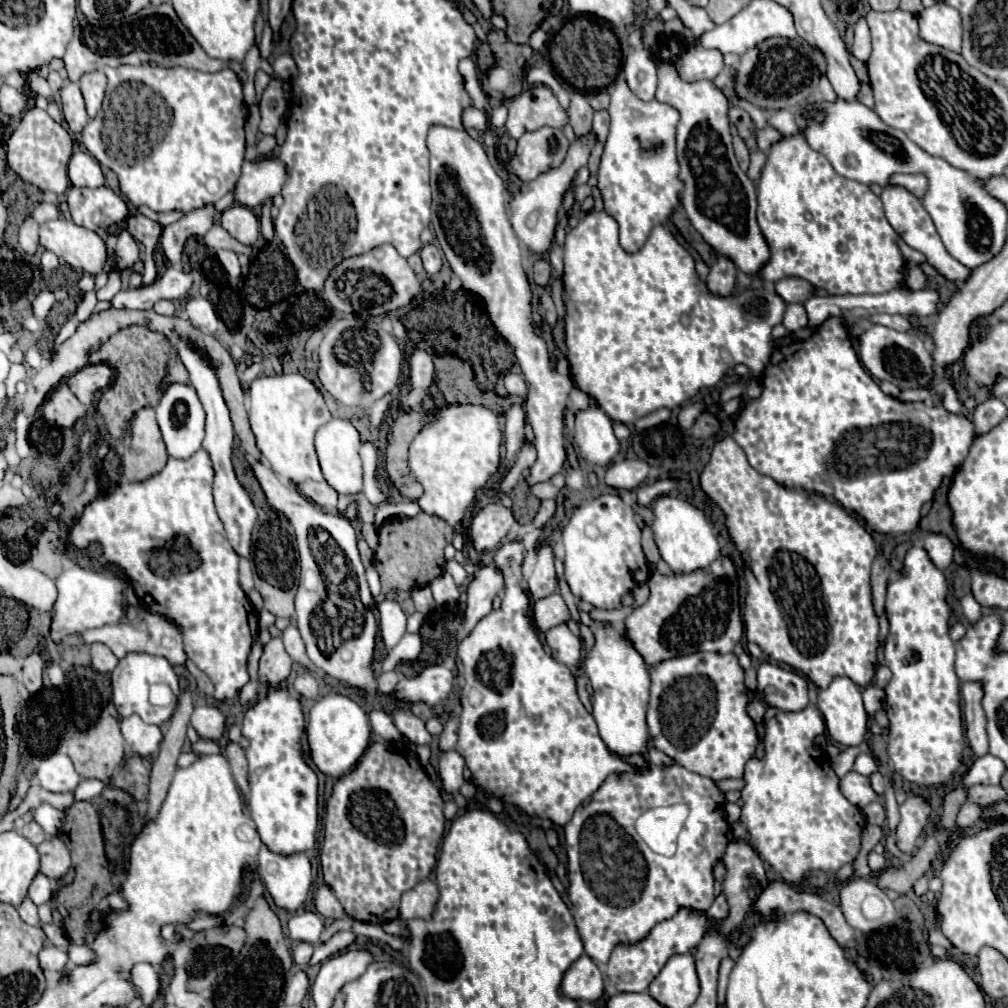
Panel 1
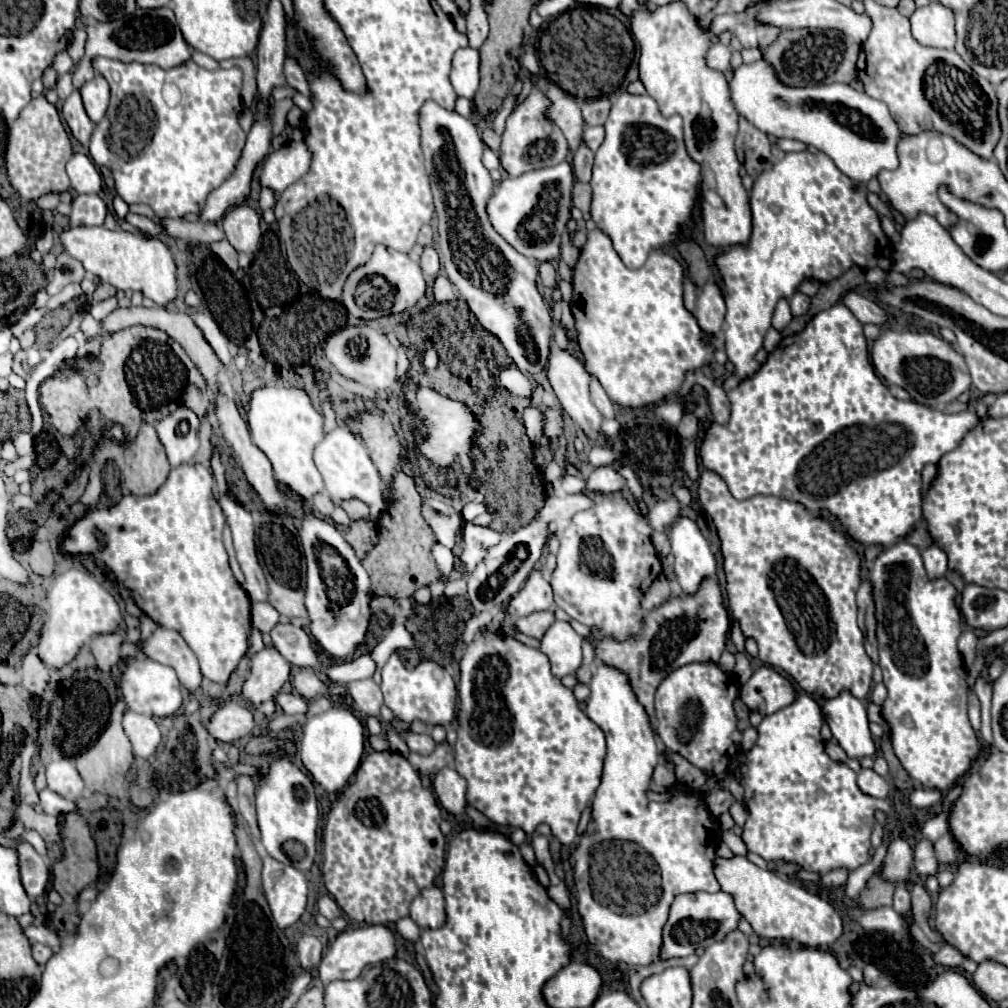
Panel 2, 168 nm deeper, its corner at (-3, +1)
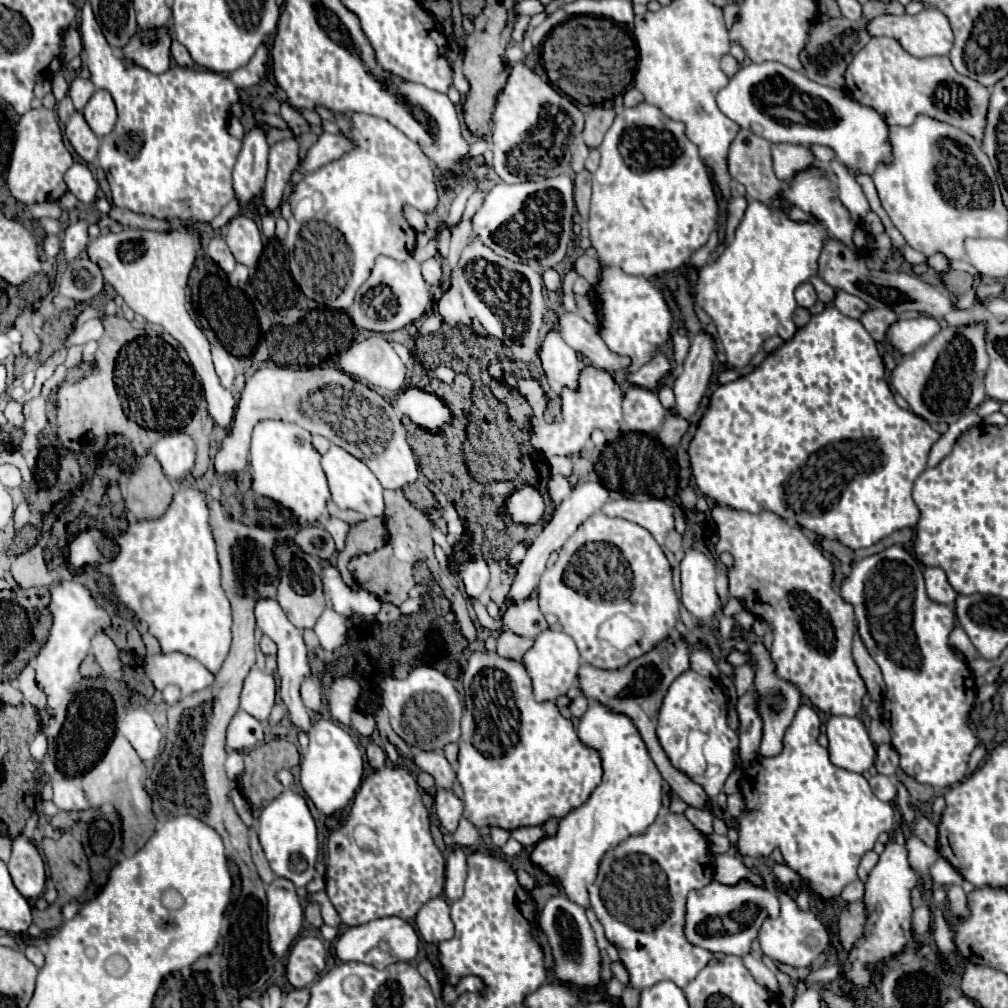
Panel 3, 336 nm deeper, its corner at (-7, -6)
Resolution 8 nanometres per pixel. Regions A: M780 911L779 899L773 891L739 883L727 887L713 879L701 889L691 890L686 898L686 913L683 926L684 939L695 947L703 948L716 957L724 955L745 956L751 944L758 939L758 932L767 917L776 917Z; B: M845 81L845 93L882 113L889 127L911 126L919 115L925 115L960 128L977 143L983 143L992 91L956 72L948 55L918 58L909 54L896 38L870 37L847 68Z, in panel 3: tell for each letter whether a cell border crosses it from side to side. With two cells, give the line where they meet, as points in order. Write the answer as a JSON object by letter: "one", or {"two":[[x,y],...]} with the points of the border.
{"A":"one","B":"one"}

